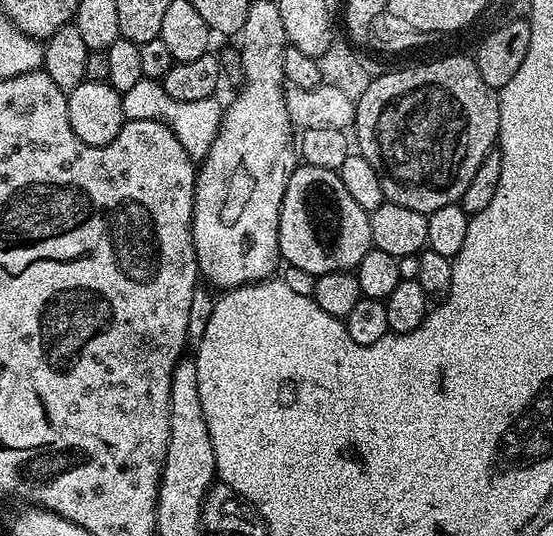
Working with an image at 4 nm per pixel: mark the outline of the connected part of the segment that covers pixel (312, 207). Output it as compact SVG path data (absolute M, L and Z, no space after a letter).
M297 164L286 183L286 195L282 195L282 207L278 215L278 247L280 256L287 264L302 267L302 271L310 271L310 275L321 277L330 271L352 271L356 264L372 248L370 235L370 219L368 212L358 203L354 203L346 187L342 183L339 172L326 167Z

